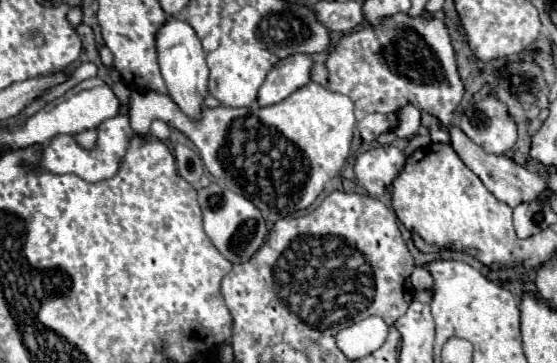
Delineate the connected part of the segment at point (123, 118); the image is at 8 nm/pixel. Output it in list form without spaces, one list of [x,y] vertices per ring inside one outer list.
[[[115,83],[112,89],[121,101],[121,108],[119,115],[115,116],[115,119],[107,119],[99,125],[97,129],[97,145],[95,149],[83,149],[75,137],[71,135],[57,135],[55,139],[51,139],[51,143],[47,147],[43,147],[41,151],[41,159],[39,159],[39,169],[45,169],[49,173],[55,173],[55,175],[63,175],[63,173],[73,173],[89,183],[97,183],[97,181],[105,181],[105,179],[111,179],[117,175],[119,167],[121,167],[121,161],[125,157],[125,151],[129,147],[129,139],[135,137],[135,131],[131,129],[129,125],[128,116],[128,101],[131,95],[131,90],[127,89],[124,83]]]

